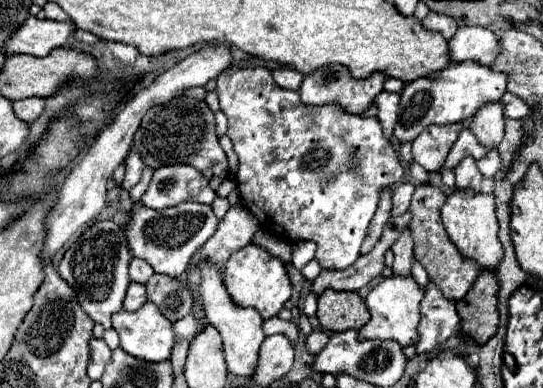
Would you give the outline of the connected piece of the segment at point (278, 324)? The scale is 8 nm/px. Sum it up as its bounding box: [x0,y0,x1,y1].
[263,317,297,343]

